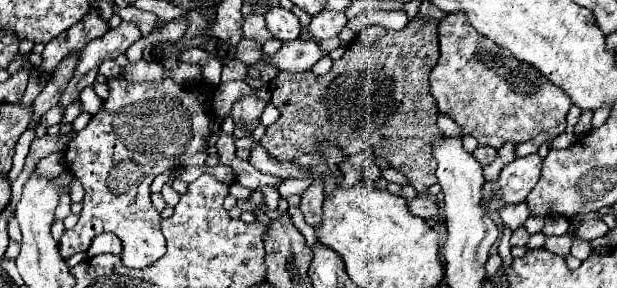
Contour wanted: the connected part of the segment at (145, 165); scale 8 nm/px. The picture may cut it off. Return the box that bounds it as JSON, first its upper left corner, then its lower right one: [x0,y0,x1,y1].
[60,78,234,268]

